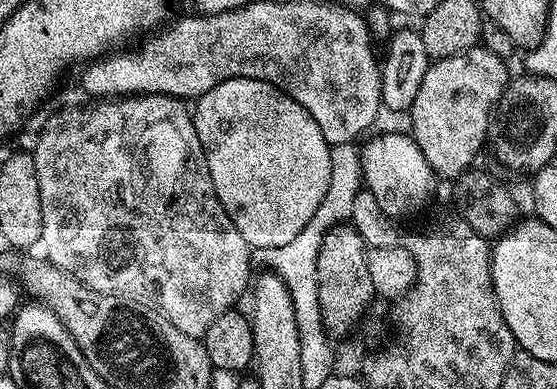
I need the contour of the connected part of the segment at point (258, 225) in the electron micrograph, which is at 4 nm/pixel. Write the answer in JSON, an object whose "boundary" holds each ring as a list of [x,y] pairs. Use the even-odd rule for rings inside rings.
{"boundary":[[[238,76],[213,86],[213,90],[198,97],[193,104],[193,115],[197,138],[201,138],[209,162],[213,190],[217,190],[221,206],[225,206],[247,247],[254,250],[285,246],[285,242],[297,238],[297,234],[305,230],[305,222],[317,214],[317,206],[321,206],[325,190],[329,190],[331,173],[331,145],[325,142],[325,134],[321,134],[321,126],[313,122],[309,110],[269,82]]]}

